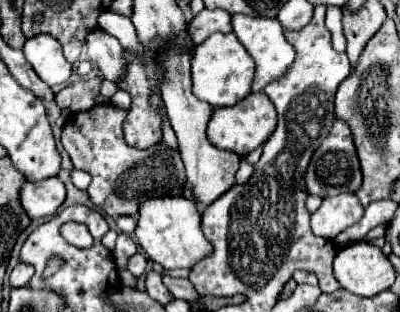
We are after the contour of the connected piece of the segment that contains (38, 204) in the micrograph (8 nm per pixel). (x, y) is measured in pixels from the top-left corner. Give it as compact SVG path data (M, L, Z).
M59 177L25 183L21 187L21 207L29 219L51 217L65 201L65 185Z

